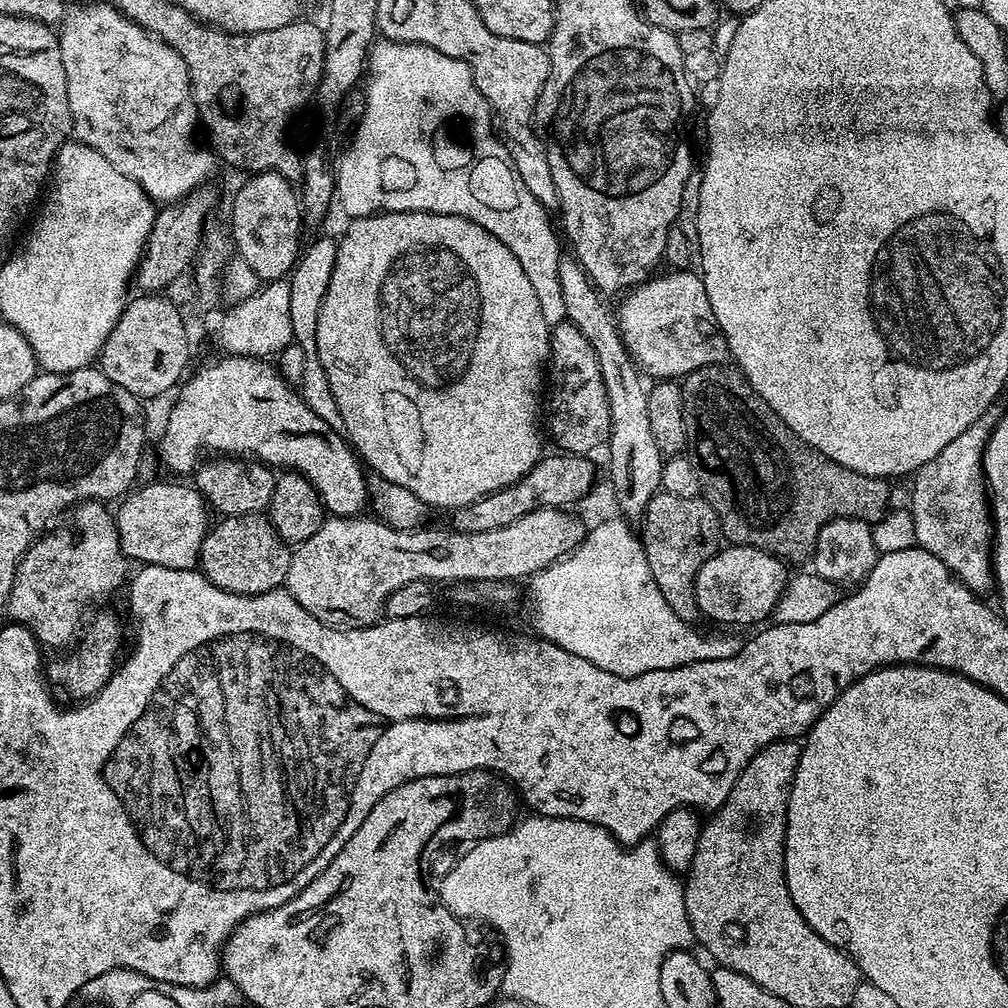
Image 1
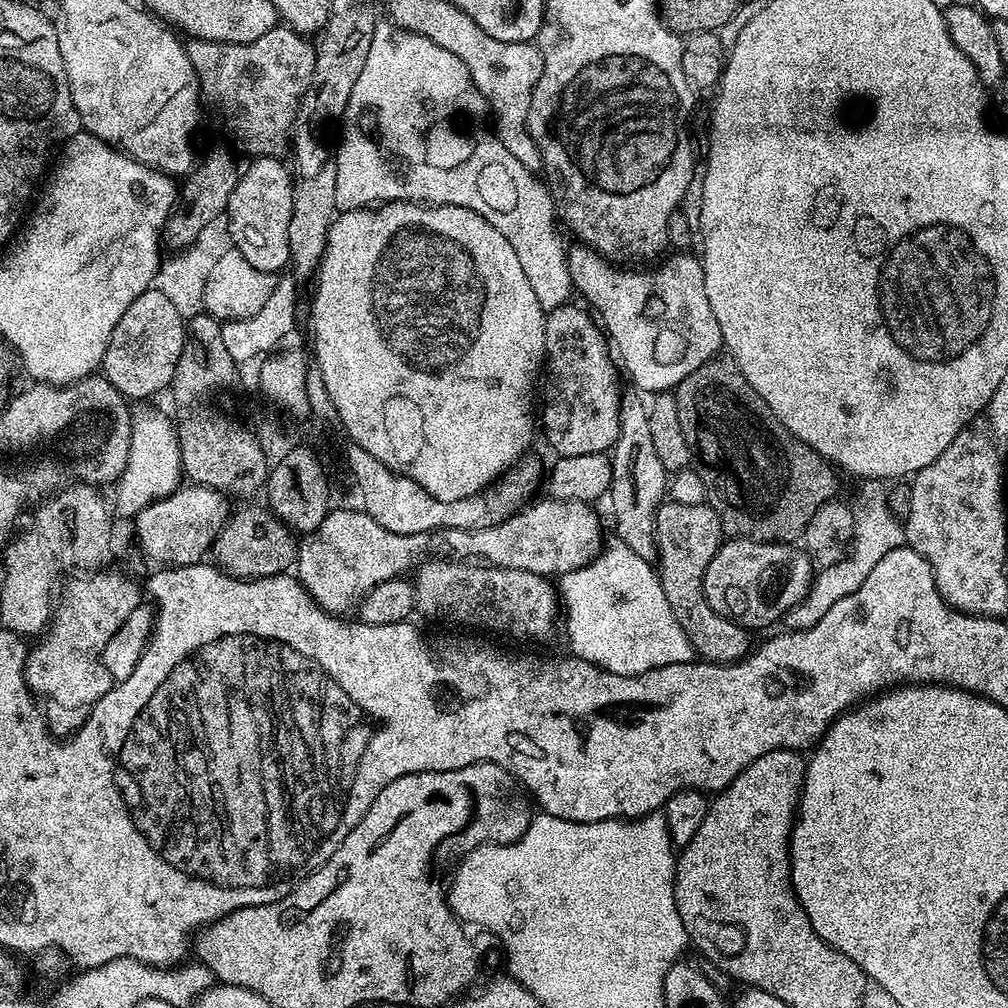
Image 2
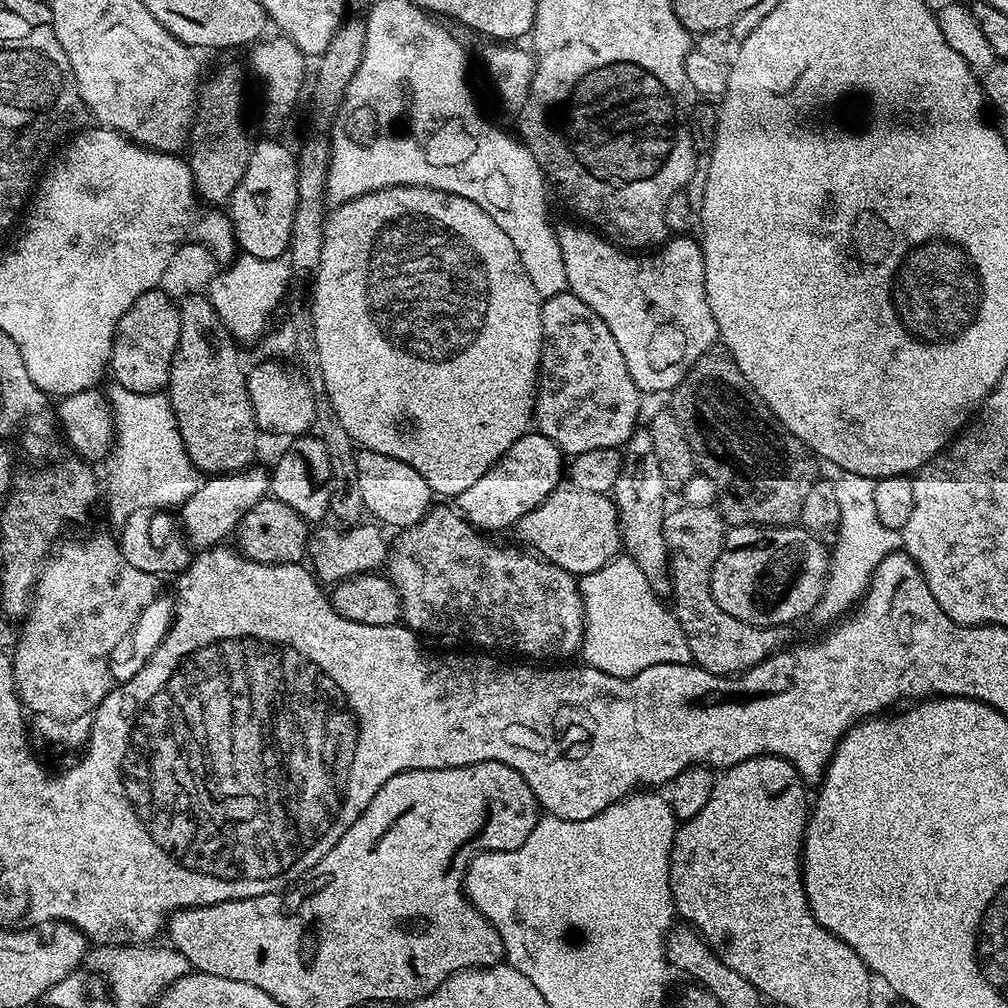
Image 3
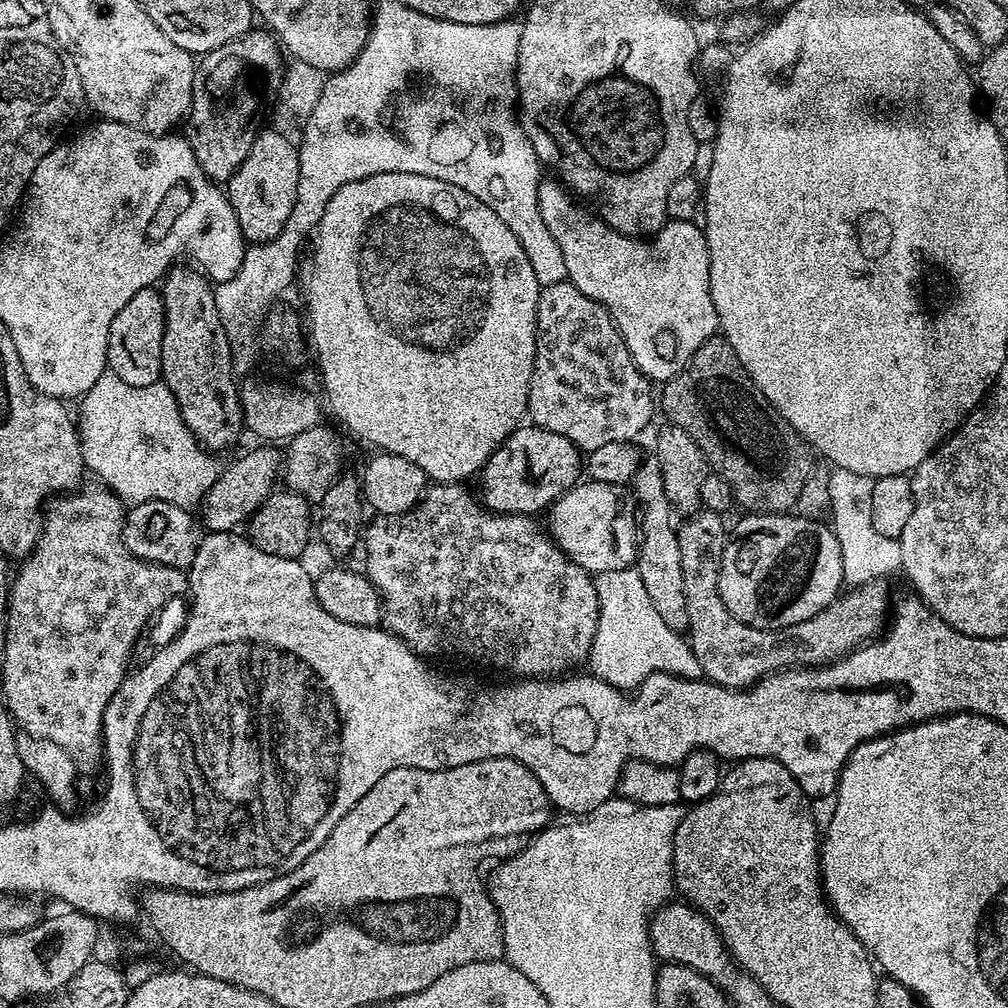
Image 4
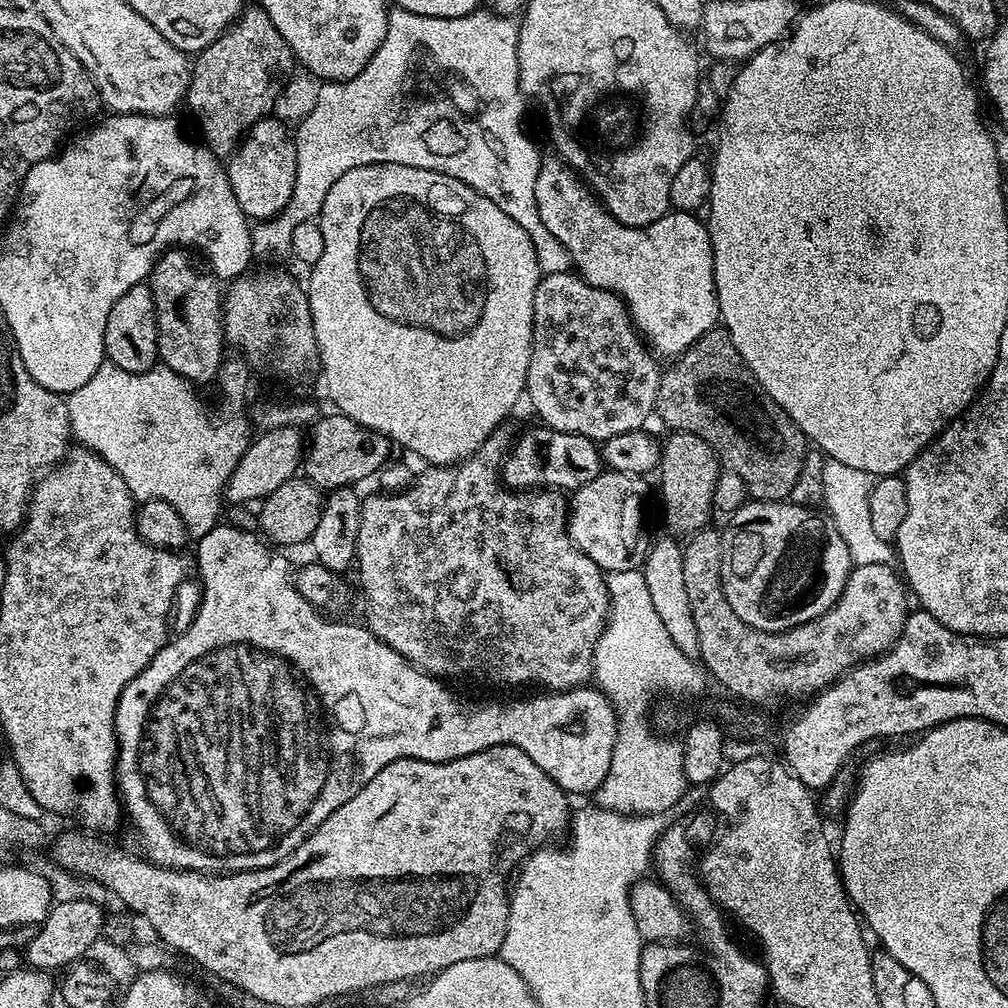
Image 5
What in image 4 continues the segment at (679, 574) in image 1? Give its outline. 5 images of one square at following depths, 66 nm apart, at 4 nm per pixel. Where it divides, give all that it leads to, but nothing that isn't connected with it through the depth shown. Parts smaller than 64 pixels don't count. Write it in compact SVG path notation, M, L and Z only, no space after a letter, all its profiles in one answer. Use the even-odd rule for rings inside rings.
M697 511L695 514L689 515L688 520L684 525L679 525L678 528L678 550L682 550L682 583L686 590L686 614L690 614L690 622L688 623L688 631L686 639L690 645L690 656L696 664L701 668L703 675L711 680L714 684L721 684L724 688L751 688L753 684L757 684L762 677L768 675L773 670L783 670L789 666L823 666L831 661L840 659L841 656L846 656L879 637L885 631L886 625L890 620L890 600L888 604L888 588L883 579L877 578L866 582L865 584L857 584L851 589L852 592L841 594L833 600L830 606L826 606L818 614L814 614L814 618L806 618L806 622L798 622L794 626L786 626L785 628L776 628L775 630L762 630L754 626L746 626L746 622L738 622L738 618L734 618L734 614L730 614L730 610L726 610L726 602L722 602L722 594L718 594L718 574L720 573L720 563L722 562L722 550L726 539L726 524L724 528L725 517L718 512Z

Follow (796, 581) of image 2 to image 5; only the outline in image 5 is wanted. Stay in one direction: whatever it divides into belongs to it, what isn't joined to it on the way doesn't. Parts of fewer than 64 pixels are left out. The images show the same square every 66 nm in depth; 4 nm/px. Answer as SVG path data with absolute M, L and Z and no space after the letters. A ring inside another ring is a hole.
M758 500L743 504L731 513L728 529L723 529L722 590L730 610L750 626L767 632L784 632L818 618L844 595L848 575L854 567L852 551L838 534L831 516L816 508L804 508L788 500Z

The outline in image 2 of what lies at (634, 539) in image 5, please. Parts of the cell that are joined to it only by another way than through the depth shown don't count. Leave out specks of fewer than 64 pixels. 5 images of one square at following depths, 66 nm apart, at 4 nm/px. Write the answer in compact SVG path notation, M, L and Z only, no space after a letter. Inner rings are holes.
M543 499L529 503L510 518L498 522L498 526L486 526L473 532L446 528L439 533L440 544L452 558L468 557L493 568L526 570L549 578L562 577L570 570L586 566L598 555L606 540L595 507L581 500Z

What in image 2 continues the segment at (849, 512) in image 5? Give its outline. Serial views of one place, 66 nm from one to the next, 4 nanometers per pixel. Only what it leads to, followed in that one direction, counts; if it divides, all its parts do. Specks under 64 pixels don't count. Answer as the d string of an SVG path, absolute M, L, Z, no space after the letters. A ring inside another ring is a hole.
M868 480L860 488L860 497L857 498L854 515L856 517L856 531L852 538L852 546L847 556L837 564L832 564L828 568L820 568L815 573L812 581L812 588L782 618L785 629L795 630L798 628L809 628L818 622L818 618L823 618L834 606L834 602L839 602L846 598L846 594L854 594L862 582L866 582L866 574L878 566L878 561L886 558L890 550L905 547L906 528L902 523L901 517L893 513L886 505L885 485L878 480Z

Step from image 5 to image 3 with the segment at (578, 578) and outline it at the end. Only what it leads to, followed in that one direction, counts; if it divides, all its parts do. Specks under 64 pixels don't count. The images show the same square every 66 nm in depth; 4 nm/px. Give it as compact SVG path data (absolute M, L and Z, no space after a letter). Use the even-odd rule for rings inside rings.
M433 507L417 524L410 525L399 533L396 541L391 541L386 557L386 575L400 595L400 615L403 623L413 632L424 636L449 636L452 640L465 640L468 644L477 644L477 649L517 648L528 656L572 656L581 651L584 642L584 603L580 597L580 585L577 577L571 572L562 570L551 564L549 560L541 560L539 556L519 547L507 548L504 544L495 544L495 539L481 534L469 520L464 519L455 507Z

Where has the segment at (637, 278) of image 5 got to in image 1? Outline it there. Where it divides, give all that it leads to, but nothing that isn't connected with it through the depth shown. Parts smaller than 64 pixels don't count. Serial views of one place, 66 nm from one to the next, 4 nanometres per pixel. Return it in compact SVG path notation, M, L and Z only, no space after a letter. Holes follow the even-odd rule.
M668 270L665 276L653 275L621 300L624 301L618 311L620 336L632 359L649 377L683 378L694 370L724 364L729 359L728 343L714 318L710 298L706 298L706 286L695 271Z

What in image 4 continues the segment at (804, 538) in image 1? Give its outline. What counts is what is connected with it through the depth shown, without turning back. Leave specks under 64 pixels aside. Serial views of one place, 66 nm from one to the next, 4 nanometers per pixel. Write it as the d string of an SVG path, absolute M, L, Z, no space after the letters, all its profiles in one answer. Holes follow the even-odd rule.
M717 334L706 341L690 358L690 362L675 378L663 385L664 393L659 393L658 404L664 407L667 419L677 424L702 450L708 460L709 469L732 486L732 498L737 505L744 507L745 513L788 512L795 509L802 485L814 467L813 449L804 441L783 418L772 409L772 405L762 395L751 378L746 374L738 354L723 335Z

